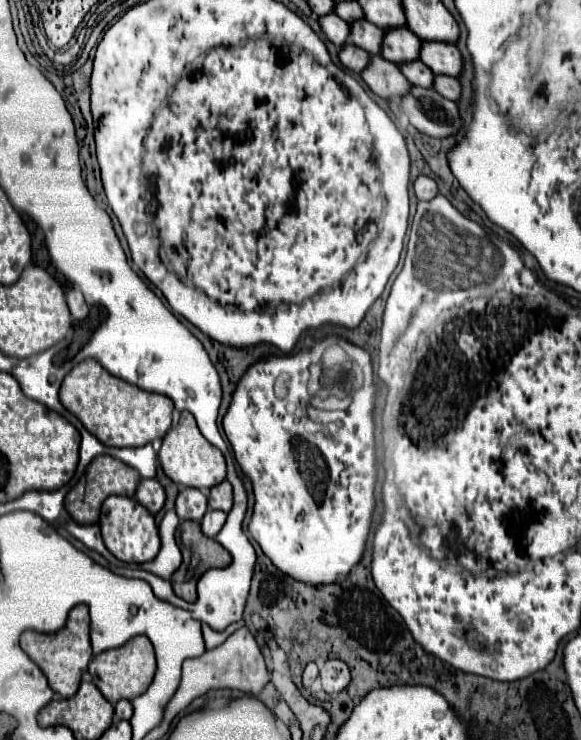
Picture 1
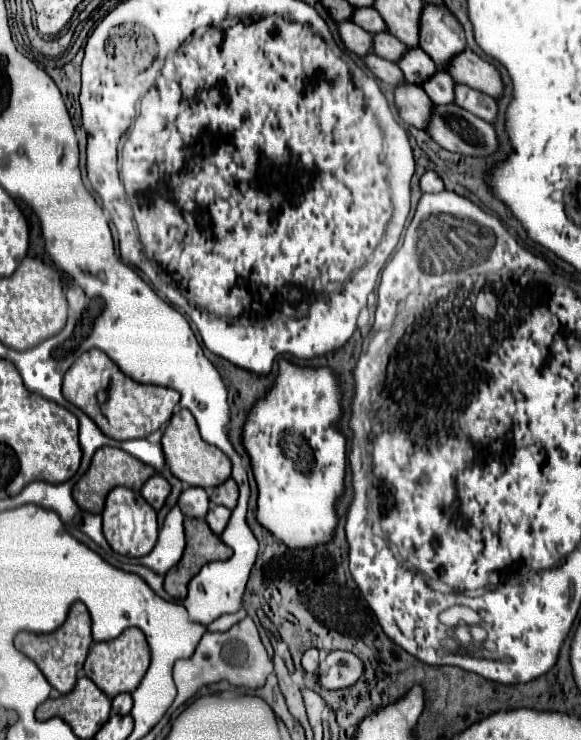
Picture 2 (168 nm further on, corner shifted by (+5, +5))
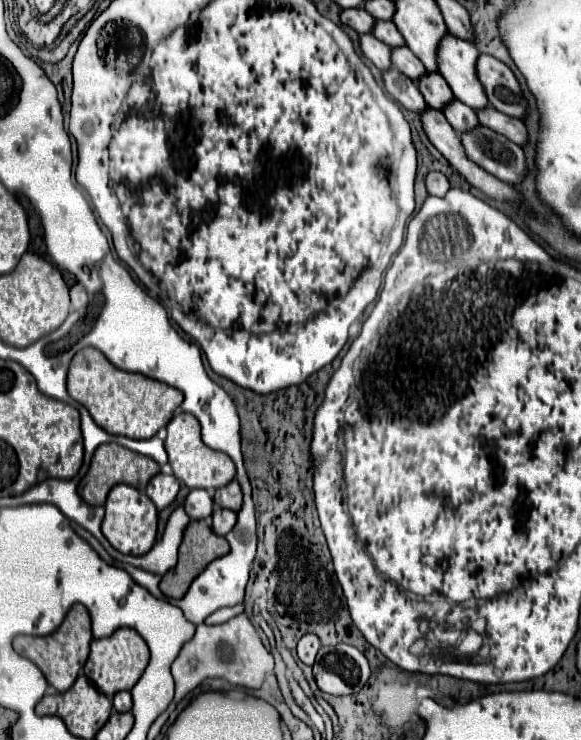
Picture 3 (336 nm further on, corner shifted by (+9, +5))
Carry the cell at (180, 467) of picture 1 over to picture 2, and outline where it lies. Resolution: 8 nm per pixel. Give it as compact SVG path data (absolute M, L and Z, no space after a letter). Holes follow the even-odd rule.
M182 408L180 412L176 412L172 416L172 420L168 422L168 428L166 428L164 436L162 436L162 450L164 450L166 464L168 464L170 472L188 486L200 486L200 488L210 490L216 484L222 484L222 482L226 482L230 478L230 472L232 472L230 458L222 450L218 450L216 446L206 444L200 438L196 420L190 414L190 410Z

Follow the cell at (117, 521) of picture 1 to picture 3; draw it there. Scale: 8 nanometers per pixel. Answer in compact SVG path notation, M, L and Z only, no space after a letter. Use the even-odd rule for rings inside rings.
M116 484L110 490L106 500L106 514L102 520L102 534L118 552L136 556L146 554L156 540L156 528L158 528L158 512L146 494L126 484Z

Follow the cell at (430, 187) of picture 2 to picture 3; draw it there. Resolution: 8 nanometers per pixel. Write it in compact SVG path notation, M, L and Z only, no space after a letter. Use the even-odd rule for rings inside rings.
M430 172L426 176L426 190L430 196L444 196L448 192L450 184L442 172Z

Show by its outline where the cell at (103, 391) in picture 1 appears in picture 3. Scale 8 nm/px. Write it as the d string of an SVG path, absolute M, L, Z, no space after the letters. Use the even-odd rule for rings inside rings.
M84 348L72 358L66 386L70 398L80 402L98 426L102 426L110 434L126 438L156 436L156 432L170 422L174 410L184 400L180 390L164 382L146 378L142 374L128 374L124 370L118 370L96 348Z

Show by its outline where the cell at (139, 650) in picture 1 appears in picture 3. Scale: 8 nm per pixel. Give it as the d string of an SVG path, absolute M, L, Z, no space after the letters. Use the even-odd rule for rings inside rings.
M120 628L108 638L92 640L90 656L88 656L88 662L84 664L84 672L86 672L86 678L100 692L104 692L108 698L112 698L116 692L130 690L138 682L144 668L148 666L148 660L150 660L150 652L148 652L144 638L132 628Z

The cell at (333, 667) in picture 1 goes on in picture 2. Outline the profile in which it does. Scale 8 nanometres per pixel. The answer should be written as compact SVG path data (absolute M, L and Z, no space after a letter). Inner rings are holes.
M332 650L320 662L320 684L326 690L350 688L364 674L364 664L354 652Z

